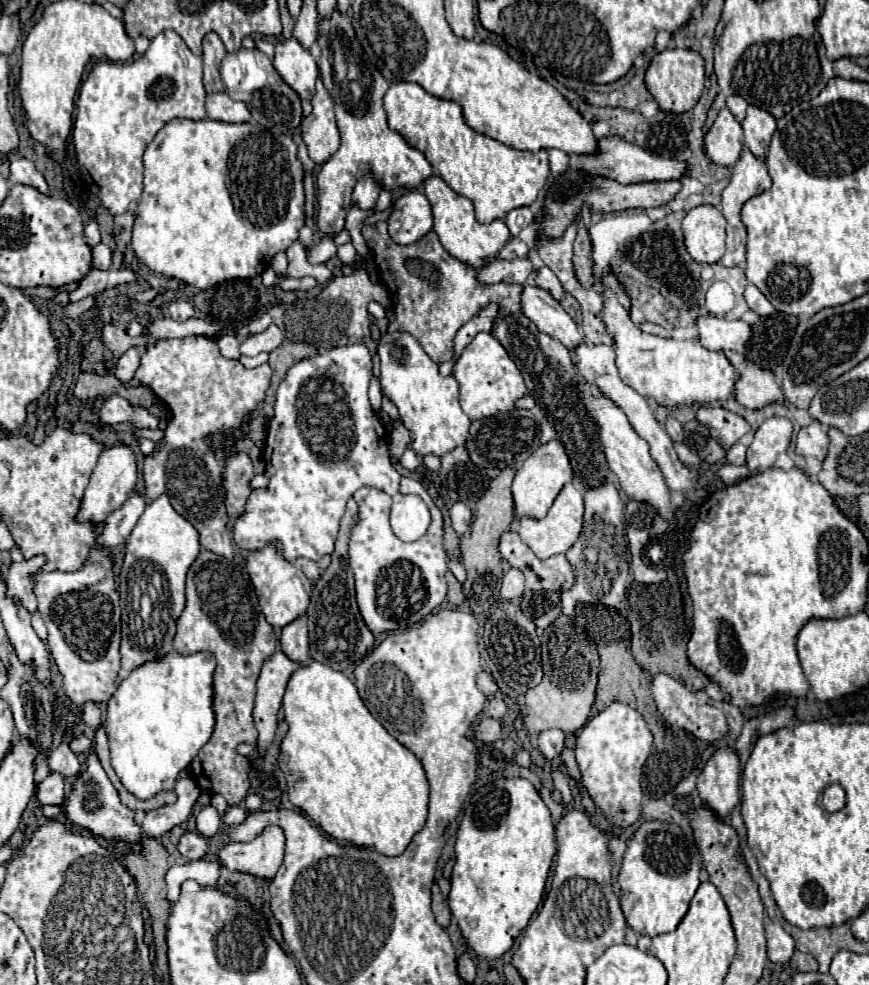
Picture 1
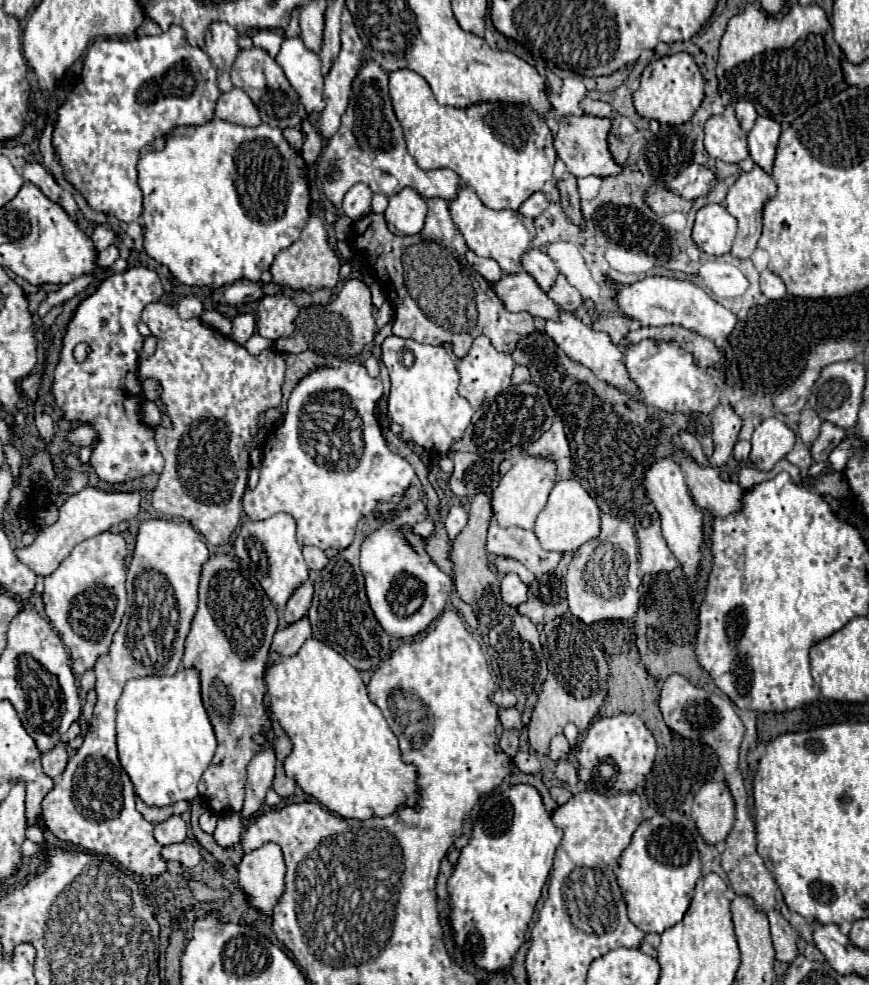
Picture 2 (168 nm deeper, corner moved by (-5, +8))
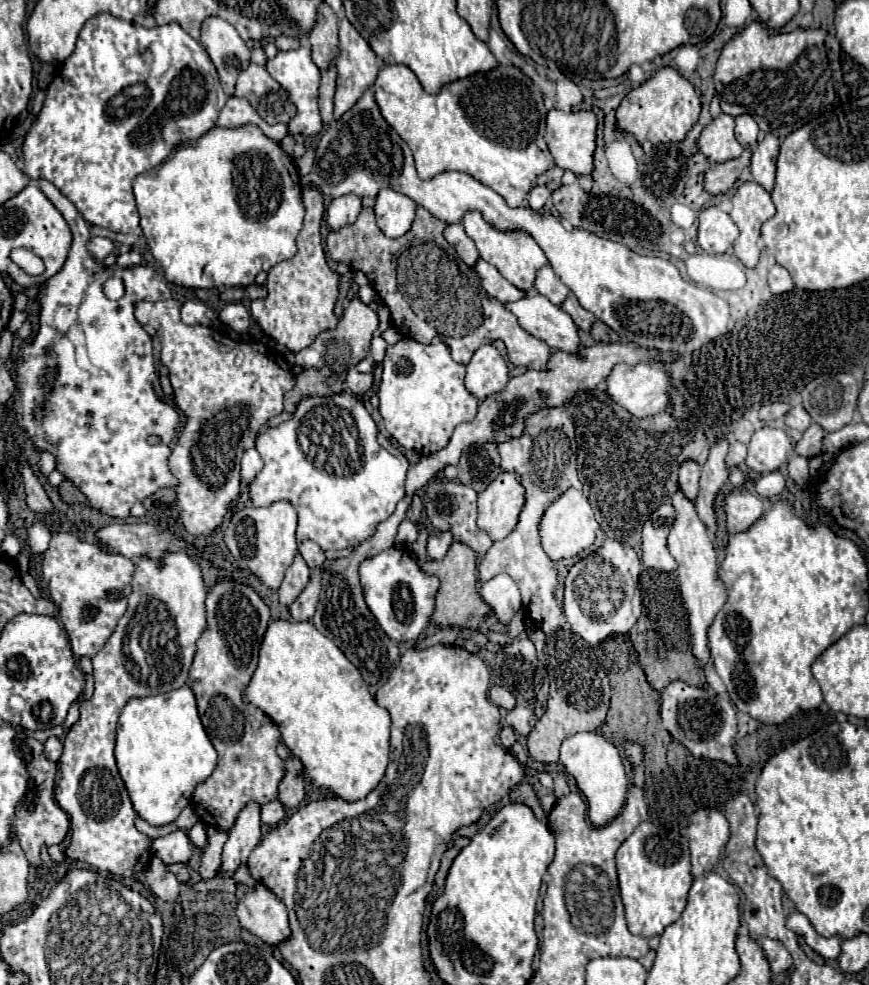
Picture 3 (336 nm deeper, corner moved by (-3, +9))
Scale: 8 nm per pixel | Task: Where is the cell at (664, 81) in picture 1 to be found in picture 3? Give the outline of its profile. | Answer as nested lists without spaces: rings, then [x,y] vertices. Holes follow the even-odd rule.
[[[661,67],[641,83],[637,89],[629,91],[617,109],[617,125],[623,131],[635,135],[639,143],[651,141],[653,145],[665,141],[681,141],[697,121],[701,111],[701,99],[695,87],[673,67]]]

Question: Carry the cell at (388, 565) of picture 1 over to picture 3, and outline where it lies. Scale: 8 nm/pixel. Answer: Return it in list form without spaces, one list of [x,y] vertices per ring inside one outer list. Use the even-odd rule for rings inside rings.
[[[385,549],[373,557],[365,557],[359,567],[361,587],[365,593],[365,603],[375,615],[381,629],[397,643],[417,641],[431,623],[431,613],[435,611],[435,593],[439,589],[439,579],[423,573],[419,563],[407,549]]]

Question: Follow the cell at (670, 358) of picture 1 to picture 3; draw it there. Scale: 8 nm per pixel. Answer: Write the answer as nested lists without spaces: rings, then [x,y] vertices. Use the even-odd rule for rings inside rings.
[[[619,363],[607,377],[607,393],[631,415],[649,417],[671,407],[671,375],[663,367],[649,363],[637,363],[637,365]]]

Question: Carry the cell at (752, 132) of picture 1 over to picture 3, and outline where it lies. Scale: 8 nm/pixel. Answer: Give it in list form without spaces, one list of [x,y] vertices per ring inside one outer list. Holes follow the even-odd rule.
[[[767,133],[753,149],[751,155],[751,173],[757,183],[761,183],[767,191],[775,185],[775,163],[779,155],[779,139],[771,133]]]

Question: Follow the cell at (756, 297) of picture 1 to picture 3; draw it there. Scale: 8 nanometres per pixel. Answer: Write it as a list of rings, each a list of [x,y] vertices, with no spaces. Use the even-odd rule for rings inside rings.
[[[773,265],[769,269],[769,287],[771,287],[771,293],[775,295],[781,295],[781,293],[787,293],[793,289],[793,281],[791,281],[791,275],[787,273],[787,269],[783,269],[781,265]]]

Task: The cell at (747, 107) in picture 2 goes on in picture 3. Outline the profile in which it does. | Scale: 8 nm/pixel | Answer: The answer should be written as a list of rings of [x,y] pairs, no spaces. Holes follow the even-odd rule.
[[[739,115],[739,117],[735,117],[735,123],[737,123],[737,127],[735,127],[737,141],[741,145],[755,145],[759,139],[757,121],[751,115]]]

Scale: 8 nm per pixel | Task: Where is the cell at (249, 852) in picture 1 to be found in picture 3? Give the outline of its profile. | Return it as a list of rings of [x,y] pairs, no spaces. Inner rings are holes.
[[[255,885],[243,899],[239,899],[237,917],[247,931],[261,937],[269,945],[277,945],[291,933],[287,907],[265,885]]]

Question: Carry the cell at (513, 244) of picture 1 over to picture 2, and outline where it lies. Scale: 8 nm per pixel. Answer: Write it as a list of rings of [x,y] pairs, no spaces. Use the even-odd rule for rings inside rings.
[[[529,250],[529,254],[525,254],[523,270],[535,278],[535,282],[541,286],[543,292],[551,290],[557,274],[559,274],[553,260],[541,250]]]

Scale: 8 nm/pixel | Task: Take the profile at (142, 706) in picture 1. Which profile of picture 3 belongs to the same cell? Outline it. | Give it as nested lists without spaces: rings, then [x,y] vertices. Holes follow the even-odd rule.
[[[183,685],[171,693],[127,701],[117,721],[115,759],[139,817],[151,825],[175,821],[181,809],[191,803],[193,789],[217,765],[217,753],[201,725],[191,687]]]

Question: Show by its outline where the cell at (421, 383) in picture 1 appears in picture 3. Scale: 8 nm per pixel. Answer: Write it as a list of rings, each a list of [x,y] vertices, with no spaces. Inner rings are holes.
[[[401,339],[399,343],[389,345],[383,361],[383,377],[377,397],[379,397],[379,413],[391,437],[397,439],[401,447],[415,449],[421,455],[429,455],[443,449],[449,443],[453,429],[459,423],[473,421],[479,409],[479,401],[465,389],[463,379],[465,379],[465,365],[451,359],[449,347],[445,343],[423,345],[415,339]]]

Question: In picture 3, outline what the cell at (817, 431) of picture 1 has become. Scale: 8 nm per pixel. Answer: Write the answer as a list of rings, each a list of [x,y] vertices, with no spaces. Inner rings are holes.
[[[795,405],[795,407],[787,413],[787,417],[785,417],[785,425],[803,433],[803,431],[807,431],[807,427],[811,425],[811,417],[809,417],[809,413],[803,409],[803,405]]]

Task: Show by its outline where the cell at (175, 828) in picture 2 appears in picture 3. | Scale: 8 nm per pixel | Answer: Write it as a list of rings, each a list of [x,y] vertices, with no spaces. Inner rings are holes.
[[[183,829],[169,833],[167,837],[153,839],[153,853],[165,863],[187,863],[191,859],[193,845],[189,845],[189,837]]]

